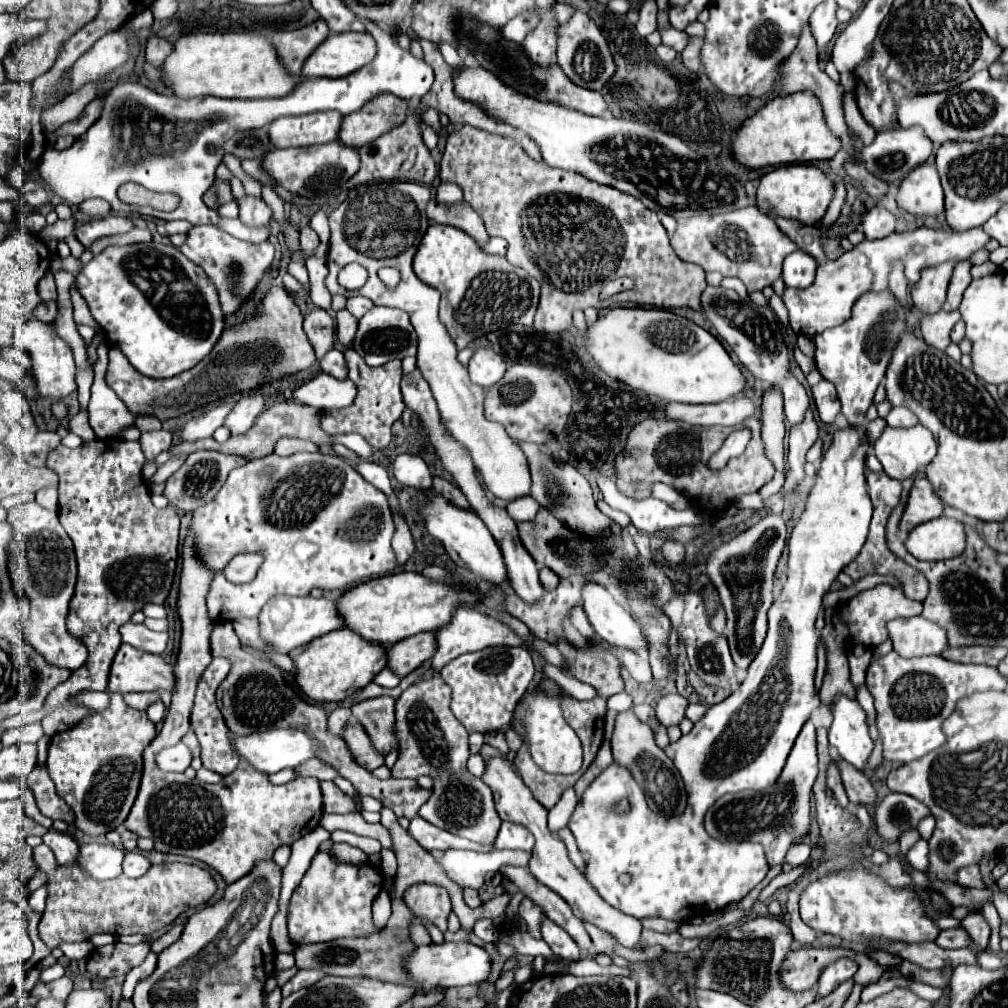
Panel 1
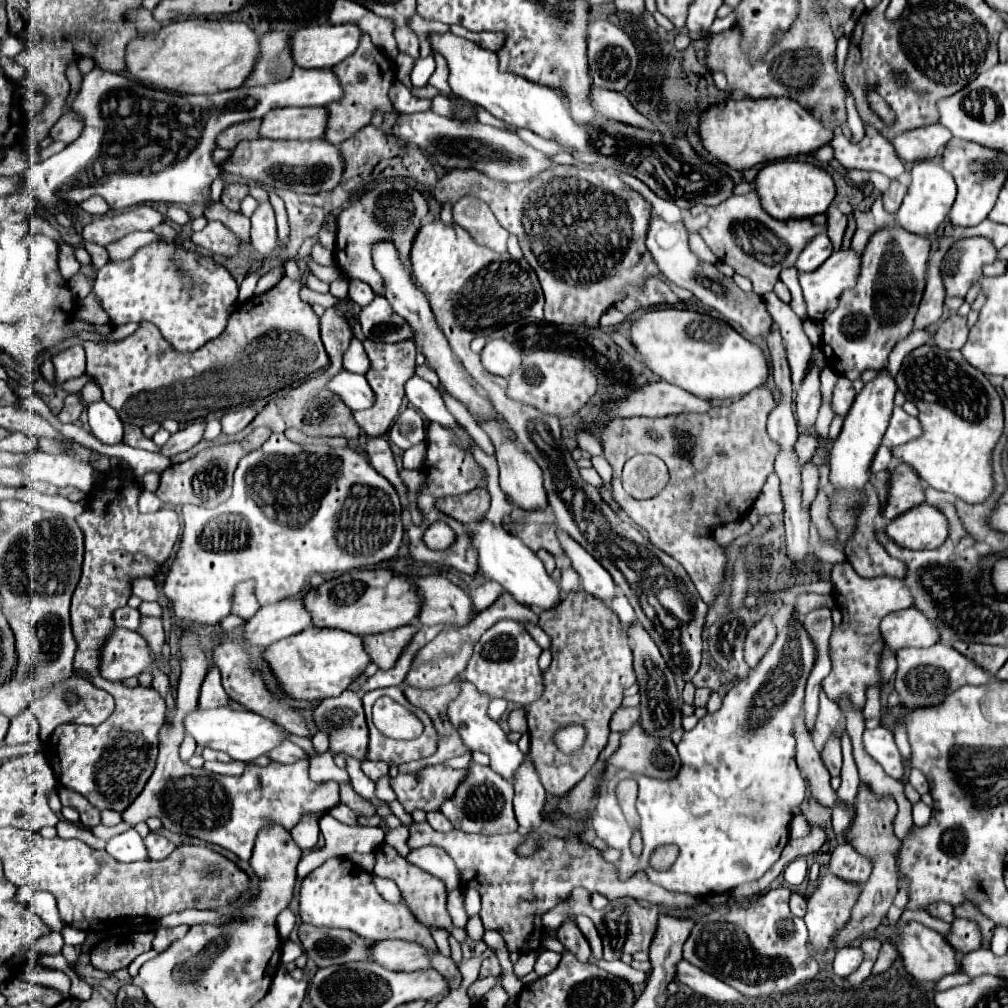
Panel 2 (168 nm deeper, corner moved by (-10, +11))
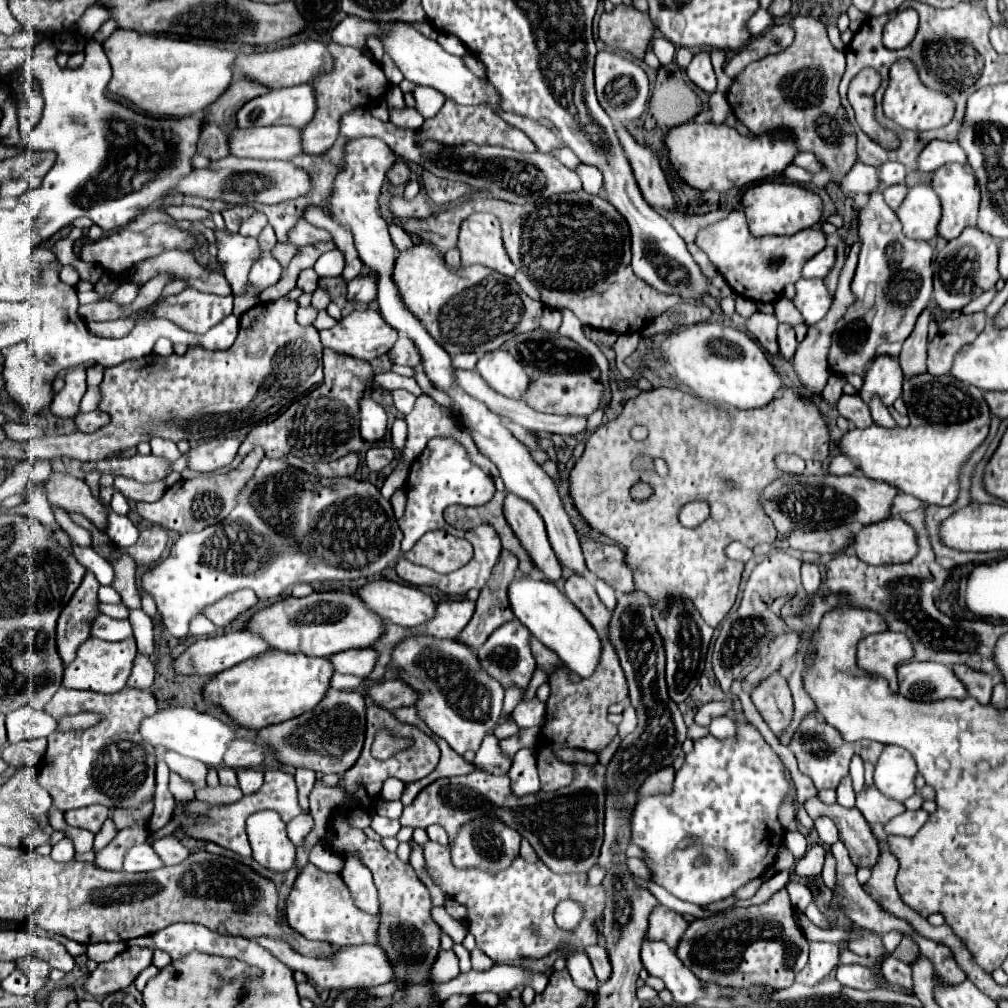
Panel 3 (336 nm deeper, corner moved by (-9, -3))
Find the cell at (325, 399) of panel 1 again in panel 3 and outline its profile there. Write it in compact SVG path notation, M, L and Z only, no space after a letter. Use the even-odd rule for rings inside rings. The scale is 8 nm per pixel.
M363 398L361 404L361 436L367 444L381 442L387 434L387 414L385 410L373 400Z

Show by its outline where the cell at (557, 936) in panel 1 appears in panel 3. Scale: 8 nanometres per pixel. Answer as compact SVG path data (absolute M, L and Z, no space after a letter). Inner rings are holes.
M577 952L577 954L571 954L567 958L567 970L575 982L575 986L579 986L581 990L585 992L591 992L591 994L597 994L599 990L599 980L593 972L593 966L587 958L585 952Z

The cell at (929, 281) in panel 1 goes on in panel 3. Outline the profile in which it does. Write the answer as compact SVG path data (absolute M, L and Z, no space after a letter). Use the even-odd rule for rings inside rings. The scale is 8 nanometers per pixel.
M931 308L923 310L917 318L915 330L911 336L903 342L903 350L899 352L899 362L905 372L905 378L913 378L921 372L927 372L925 360L927 360L927 326L931 320Z

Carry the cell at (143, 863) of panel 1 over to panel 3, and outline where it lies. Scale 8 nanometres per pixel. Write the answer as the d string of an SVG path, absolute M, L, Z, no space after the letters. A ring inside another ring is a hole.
M173 834L155 840L153 842L153 848L161 856L161 860L165 862L165 866L175 866L175 864L183 862L191 854L191 850L187 846L183 846L179 842L179 838L175 838Z

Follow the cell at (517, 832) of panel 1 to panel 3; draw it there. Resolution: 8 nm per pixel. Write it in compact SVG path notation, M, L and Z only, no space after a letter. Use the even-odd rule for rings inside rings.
M523 748L515 754L513 764L509 768L511 788L517 796L525 796L531 792L539 792L539 776L537 776L537 756L533 748Z

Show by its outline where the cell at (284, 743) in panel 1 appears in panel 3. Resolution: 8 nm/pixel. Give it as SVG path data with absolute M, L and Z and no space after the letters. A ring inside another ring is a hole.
M179 704L159 706L159 710L153 716L147 716L141 720L139 734L143 736L143 740L147 740L155 748L179 752L181 756L201 760L207 766L221 766L227 744L231 740L235 740L235 732L227 724L223 724L221 720L213 718L211 714L199 712L195 708L179 706Z

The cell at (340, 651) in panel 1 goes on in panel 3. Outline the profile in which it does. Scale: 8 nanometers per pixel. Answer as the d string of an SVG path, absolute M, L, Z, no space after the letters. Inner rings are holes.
M269 650L211 676L201 688L201 696L223 708L223 712L239 726L261 730L315 708L315 704L319 704L329 690L331 676L333 668L327 658Z

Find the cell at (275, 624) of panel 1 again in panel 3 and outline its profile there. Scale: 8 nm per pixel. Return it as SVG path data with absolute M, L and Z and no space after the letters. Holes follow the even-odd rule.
M227 632L221 636L209 636L209 638L199 638L195 644L191 644L175 662L173 668L181 676L197 674L197 676L213 676L221 670L227 670L243 660L249 660L249 656L257 656L261 652L269 650L269 644L265 640L259 640L259 636L251 636L249 632ZM185 660L189 662L191 668L185 668Z

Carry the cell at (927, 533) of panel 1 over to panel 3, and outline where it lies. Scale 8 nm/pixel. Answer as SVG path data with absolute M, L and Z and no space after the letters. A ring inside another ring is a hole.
M901 518L861 526L853 538L855 556L867 564L909 562L917 552L915 532Z

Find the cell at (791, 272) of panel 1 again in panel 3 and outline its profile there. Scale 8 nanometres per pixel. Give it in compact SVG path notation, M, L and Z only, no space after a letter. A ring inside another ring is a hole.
M825 246L817 256L813 256L805 268L803 278L825 278L835 264L835 246Z

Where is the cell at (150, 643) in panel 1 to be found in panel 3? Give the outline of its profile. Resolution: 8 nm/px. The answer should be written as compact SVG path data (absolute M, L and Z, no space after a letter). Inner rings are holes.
M99 614L91 622L91 636L99 640L123 640L133 634L129 620L115 620L111 616Z

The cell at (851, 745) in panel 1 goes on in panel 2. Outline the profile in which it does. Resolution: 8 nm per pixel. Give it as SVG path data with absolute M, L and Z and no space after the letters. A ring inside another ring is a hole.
M864 730L862 736L864 750L884 768L884 772L896 780L904 774L902 756L894 744L894 734L890 730Z

